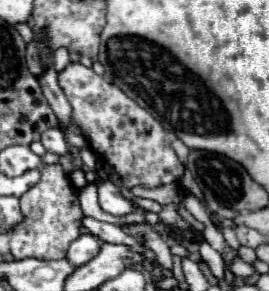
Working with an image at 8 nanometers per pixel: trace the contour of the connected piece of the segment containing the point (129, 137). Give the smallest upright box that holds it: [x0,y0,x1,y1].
[58,62,184,190]

